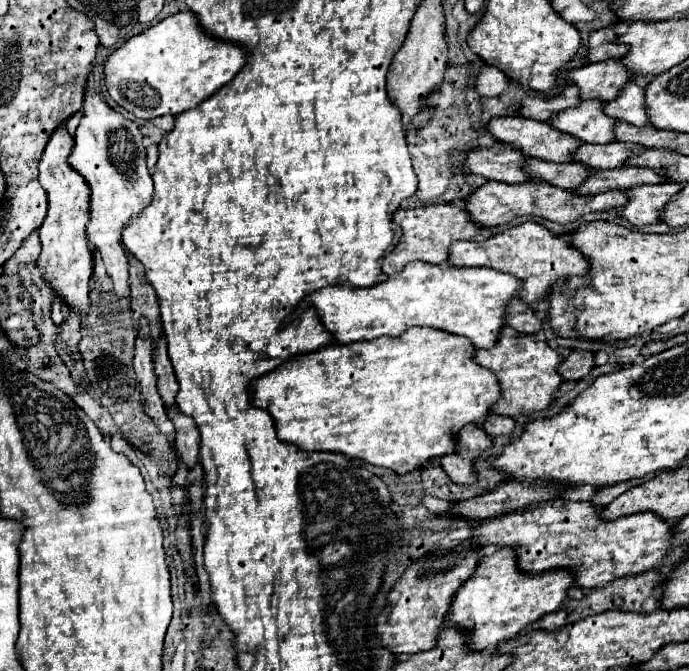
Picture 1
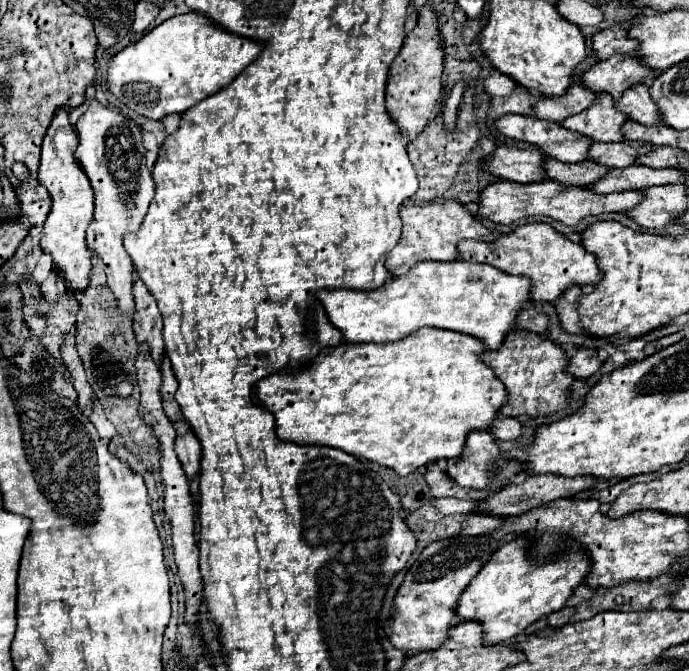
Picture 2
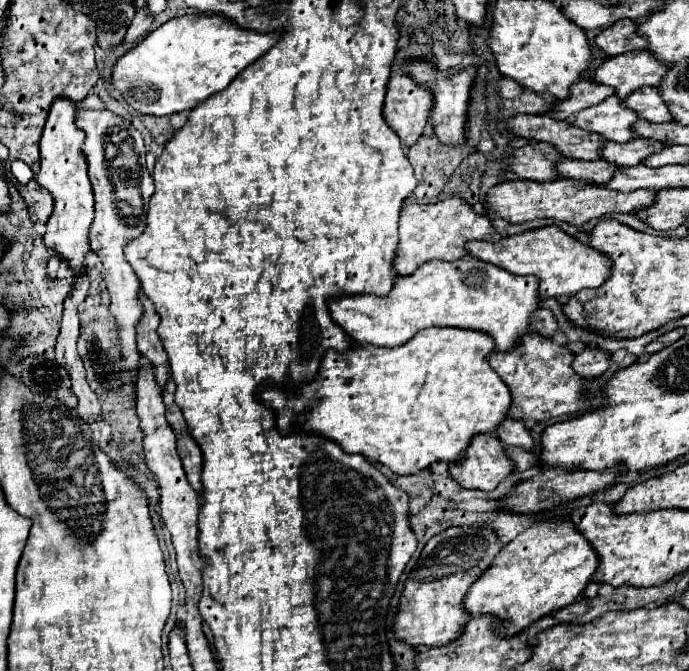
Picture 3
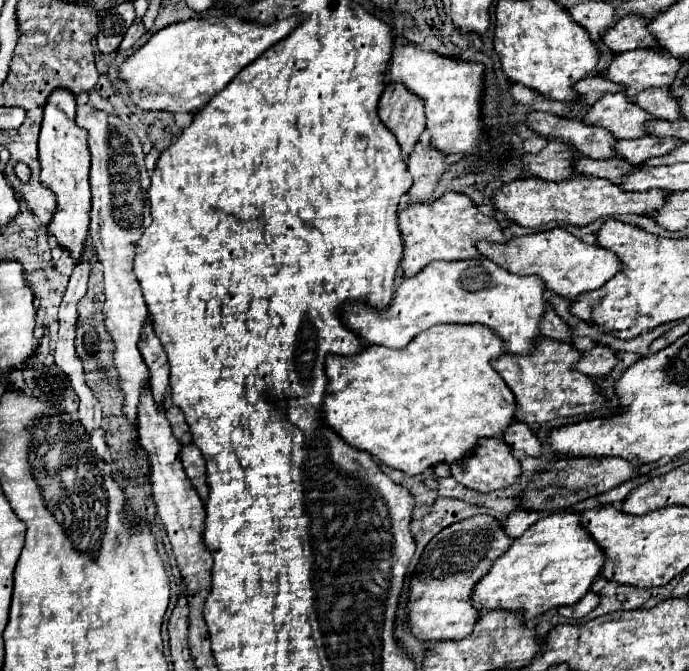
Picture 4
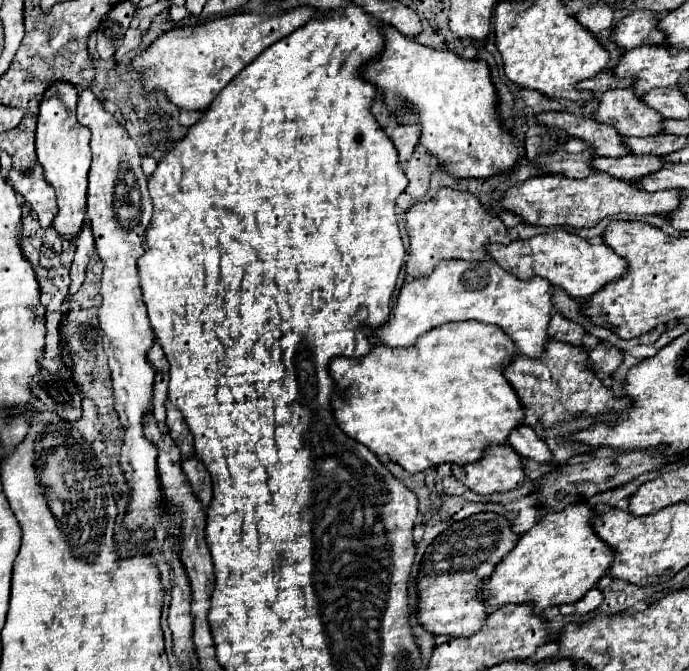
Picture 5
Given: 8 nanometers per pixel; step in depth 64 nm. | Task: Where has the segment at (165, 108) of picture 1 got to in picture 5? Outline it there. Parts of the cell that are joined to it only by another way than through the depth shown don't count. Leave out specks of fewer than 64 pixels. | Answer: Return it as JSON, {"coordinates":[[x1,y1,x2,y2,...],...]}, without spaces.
{"coordinates":[[302,6,284,14,230,14,206,20,194,26,180,26,158,36,132,62,130,70,138,72,144,84,144,94,164,94,180,110,206,110,214,96,246,68,256,56,258,48,268,48,296,28,304,26,316,10]]}

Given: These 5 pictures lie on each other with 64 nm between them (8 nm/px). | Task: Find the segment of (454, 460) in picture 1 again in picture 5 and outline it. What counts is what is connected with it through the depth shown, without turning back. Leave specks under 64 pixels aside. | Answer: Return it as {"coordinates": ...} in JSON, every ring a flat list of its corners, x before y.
{"coordinates":[[490,444,480,460,452,466,452,474,476,494,510,492,524,482,522,458,508,444]]}

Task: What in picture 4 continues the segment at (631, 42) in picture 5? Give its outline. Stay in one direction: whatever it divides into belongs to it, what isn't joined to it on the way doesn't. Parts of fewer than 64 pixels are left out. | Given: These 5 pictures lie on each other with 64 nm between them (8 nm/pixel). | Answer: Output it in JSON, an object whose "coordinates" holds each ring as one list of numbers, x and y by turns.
{"coordinates":[[624,16,618,20,606,34,602,36,602,42,614,52,628,52,636,48,656,48,656,40,652,34,648,34,646,20,640,16]]}

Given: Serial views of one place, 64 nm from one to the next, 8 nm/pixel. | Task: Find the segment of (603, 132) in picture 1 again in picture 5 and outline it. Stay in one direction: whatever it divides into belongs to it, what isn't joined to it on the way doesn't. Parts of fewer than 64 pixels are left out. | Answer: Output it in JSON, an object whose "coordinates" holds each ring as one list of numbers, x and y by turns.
{"coordinates":[[632,88,604,92,596,112,592,114,592,118,596,122,614,126,618,130,618,134,624,136,624,138,626,136,652,136,652,134,658,134,660,132,660,124,662,124,662,118,656,116,656,112,652,112,652,108,648,108,638,96,634,96]]}

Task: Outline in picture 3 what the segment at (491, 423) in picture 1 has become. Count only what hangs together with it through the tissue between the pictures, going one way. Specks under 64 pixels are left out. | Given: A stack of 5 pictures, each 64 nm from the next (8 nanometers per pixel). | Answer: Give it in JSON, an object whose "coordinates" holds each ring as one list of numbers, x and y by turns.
{"coordinates":[[506,418,498,426,496,434,498,434,500,442,506,444,506,446,522,446,526,450,532,448,532,436,530,436,530,432,526,430,526,426,522,422,516,422,512,418]]}

